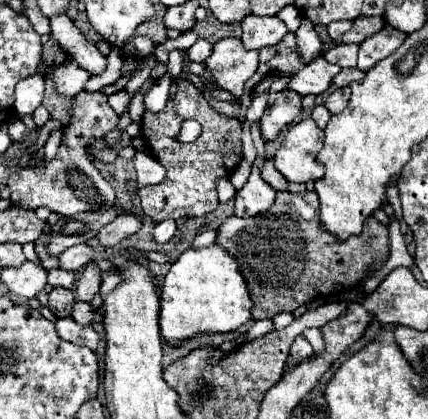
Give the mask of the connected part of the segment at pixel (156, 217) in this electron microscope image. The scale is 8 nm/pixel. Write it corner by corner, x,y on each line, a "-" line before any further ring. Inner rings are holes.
176,80
176,96
172,100
168,100
166,108
162,112
144,112
142,120
140,120
140,132
142,132
142,140
146,144
146,150
166,168
166,178
160,184
154,186
146,186
140,188
138,198
140,198
140,206
142,210
158,224
166,218
178,220
180,216
206,216
208,212
216,210
218,206
218,194
216,194
216,182
222,178
230,178
230,174
234,172
234,168
238,166
238,162
242,162
242,122
238,118
232,116
224,116
218,114
208,100
204,98
204,94
190,82
190,80
-
186,120
196,120
202,126
202,134
198,136
196,142
180,142
178,134
180,134
180,126

